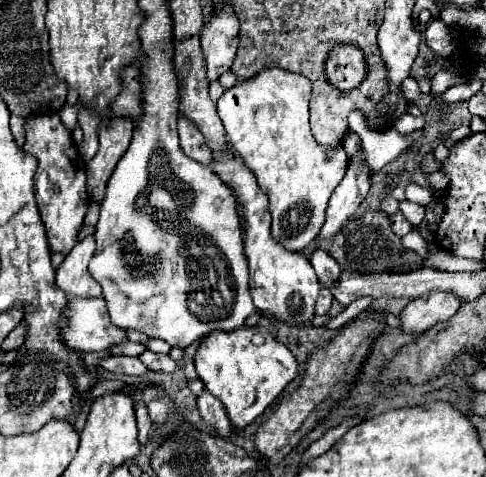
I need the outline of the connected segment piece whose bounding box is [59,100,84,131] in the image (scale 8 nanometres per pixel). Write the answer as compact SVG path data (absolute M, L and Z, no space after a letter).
M80 100L73 106L65 104L65 106L59 111L63 124L70 130L73 131L77 124L77 113L79 113L80 106L84 106Z

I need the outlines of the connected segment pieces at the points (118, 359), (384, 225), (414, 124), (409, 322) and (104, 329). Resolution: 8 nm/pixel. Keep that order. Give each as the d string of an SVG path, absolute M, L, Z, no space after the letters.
M108 356L98 362L100 368L114 372L114 374L128 374L128 376L142 376L148 368L132 356Z
M380 210L366 212L364 216L358 216L358 218L352 218L350 222L346 222L346 226L340 228L336 238L332 238L332 244L330 244L328 252L340 264L342 270L360 272L360 274L388 272L388 270L392 270L394 266L400 266L400 264L422 262L422 258L418 258L416 254L406 252L402 248L400 238L390 228L388 214L384 214Z
M402 114L402 116L400 116L400 120L394 124L394 128L396 128L400 134L408 136L408 134L412 134L414 130L420 130L420 128L424 128L424 124L426 124L424 116L418 116L418 118L414 118L414 116L410 116L410 114Z
M444 292L424 294L424 298L416 298L412 304L404 308L400 316L402 330L408 334L430 330L434 324L454 316L456 310L462 306L462 302L464 300L456 298L456 294L444 294Z
M68 296L68 312L62 312L62 316L66 318L66 324L60 328L60 338L68 348L76 352L100 352L100 350L108 350L110 346L126 340L126 332L110 324L106 302L102 296L100 298Z

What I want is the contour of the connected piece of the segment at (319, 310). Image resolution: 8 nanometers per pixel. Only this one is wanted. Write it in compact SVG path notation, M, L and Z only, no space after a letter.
M322 288L322 290L320 290L320 294L318 294L318 298L316 298L316 306L314 306L316 316L324 316L324 314L330 310L332 300L334 300L334 298L332 298L330 290L328 290L328 288Z

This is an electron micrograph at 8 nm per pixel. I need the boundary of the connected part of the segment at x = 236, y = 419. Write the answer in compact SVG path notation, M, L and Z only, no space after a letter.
M242 326L228 334L220 334L220 330L216 330L216 334L208 334L208 338L204 338L196 350L194 366L204 386L218 400L222 400L230 422L236 428L244 428L256 420L286 388L286 384L298 376L298 362L290 350L280 344L268 328L266 334L262 334L260 328L256 330L254 326Z

